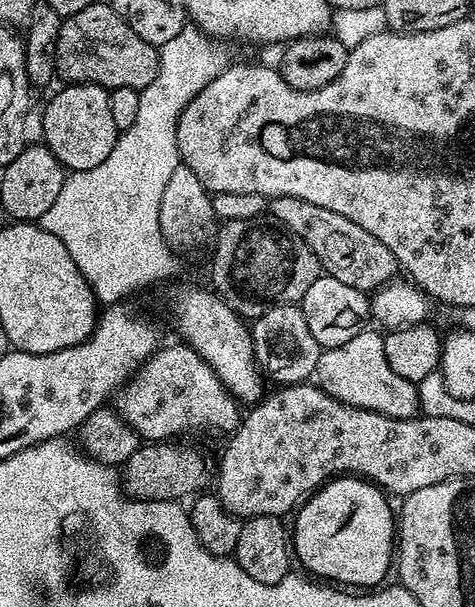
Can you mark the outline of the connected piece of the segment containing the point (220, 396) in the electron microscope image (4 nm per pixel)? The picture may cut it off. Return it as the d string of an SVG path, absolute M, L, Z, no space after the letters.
M165 346L155 350L122 386L113 399L113 409L147 443L165 442L185 430L237 430L240 403L226 391L214 369L190 346Z

